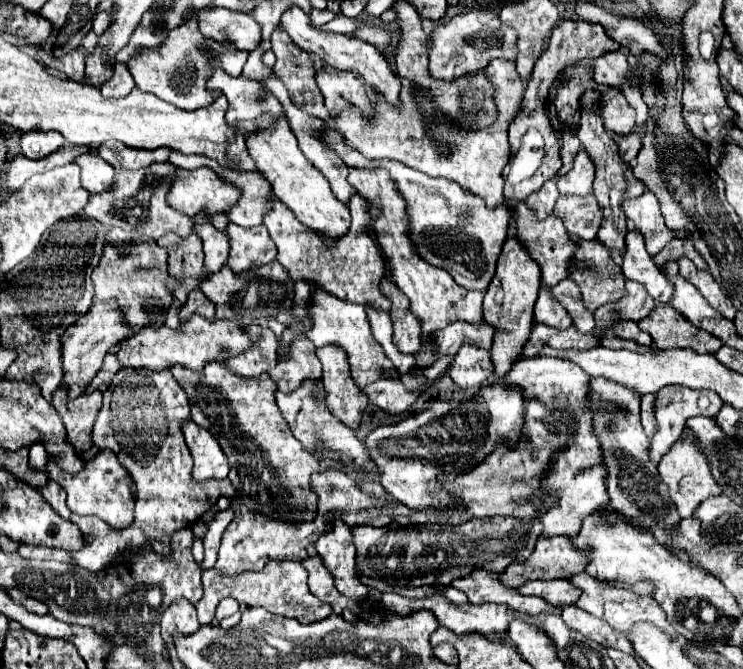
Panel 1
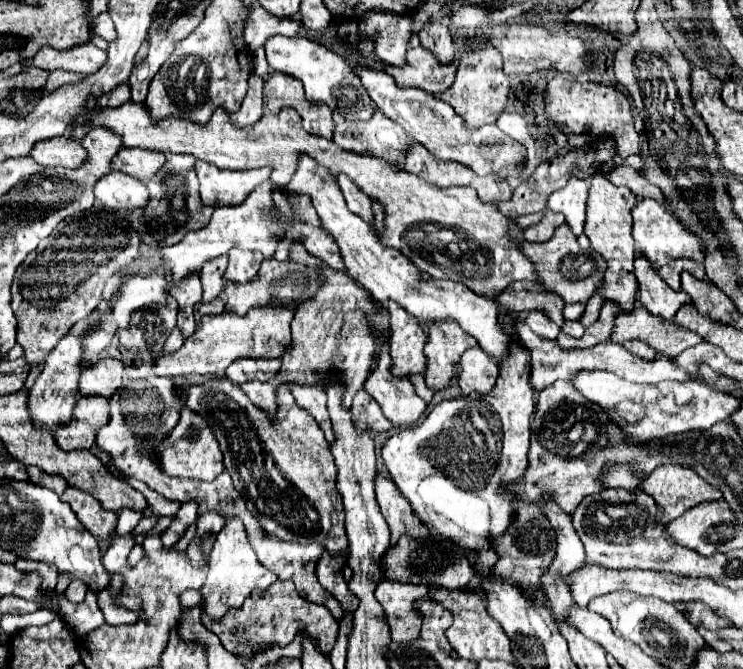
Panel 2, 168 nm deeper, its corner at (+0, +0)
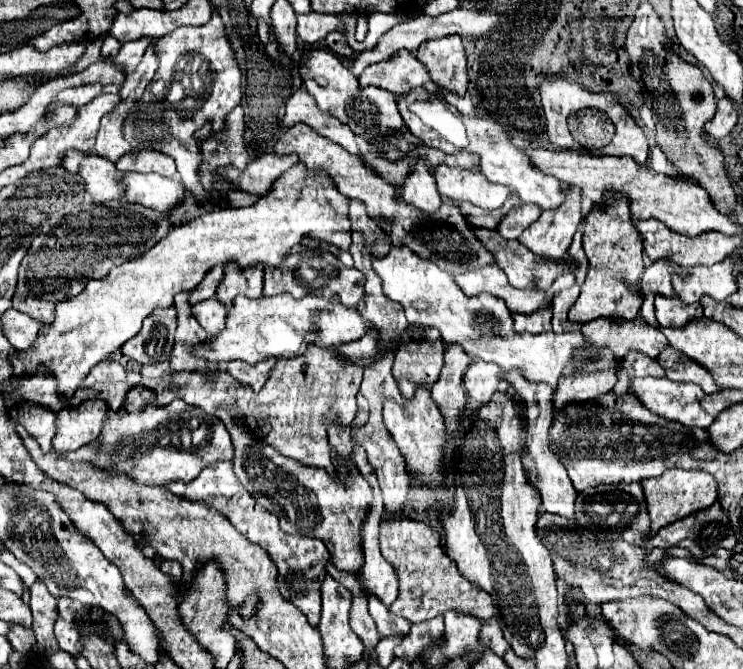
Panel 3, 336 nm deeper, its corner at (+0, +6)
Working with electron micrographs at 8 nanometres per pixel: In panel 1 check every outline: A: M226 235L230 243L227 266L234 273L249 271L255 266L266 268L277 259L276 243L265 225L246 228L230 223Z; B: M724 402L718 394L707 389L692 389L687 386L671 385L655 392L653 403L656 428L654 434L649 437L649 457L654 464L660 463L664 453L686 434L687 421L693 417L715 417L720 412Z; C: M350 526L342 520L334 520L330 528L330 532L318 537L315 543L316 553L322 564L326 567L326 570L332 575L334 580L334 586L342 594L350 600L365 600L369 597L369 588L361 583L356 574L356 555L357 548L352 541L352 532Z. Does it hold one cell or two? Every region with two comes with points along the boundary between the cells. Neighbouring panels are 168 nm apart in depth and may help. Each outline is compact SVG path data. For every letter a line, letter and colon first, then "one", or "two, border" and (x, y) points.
A: one
B: one
C: one

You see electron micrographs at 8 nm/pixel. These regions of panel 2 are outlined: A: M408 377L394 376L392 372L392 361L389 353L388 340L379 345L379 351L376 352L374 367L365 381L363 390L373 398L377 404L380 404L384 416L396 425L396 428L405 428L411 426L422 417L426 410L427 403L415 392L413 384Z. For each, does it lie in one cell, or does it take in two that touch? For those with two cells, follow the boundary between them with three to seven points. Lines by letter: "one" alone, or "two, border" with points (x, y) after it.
A: one

